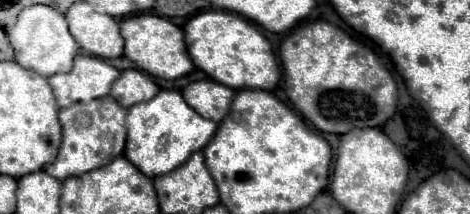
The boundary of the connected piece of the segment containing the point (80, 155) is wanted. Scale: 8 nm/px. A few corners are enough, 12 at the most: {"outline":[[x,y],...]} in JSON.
{"outline":[[111,96],[59,112],[63,142],[43,170],[81,176],[123,154],[127,110]]}

